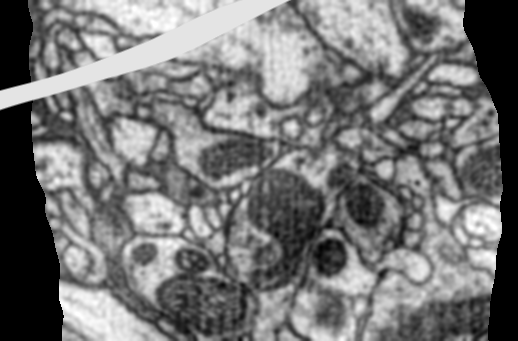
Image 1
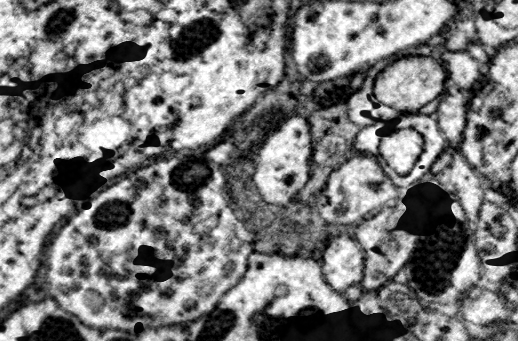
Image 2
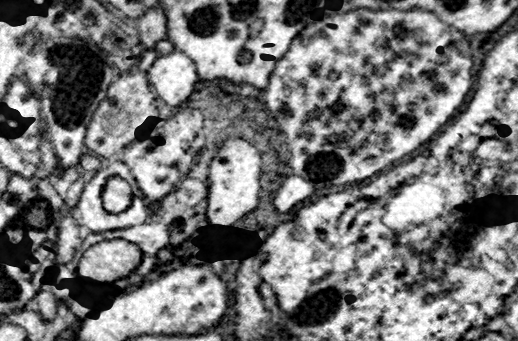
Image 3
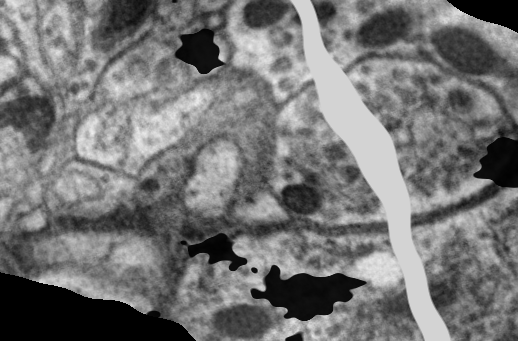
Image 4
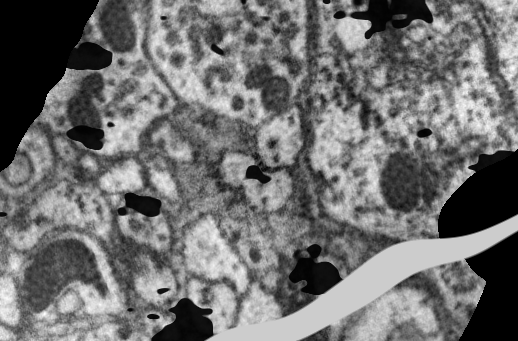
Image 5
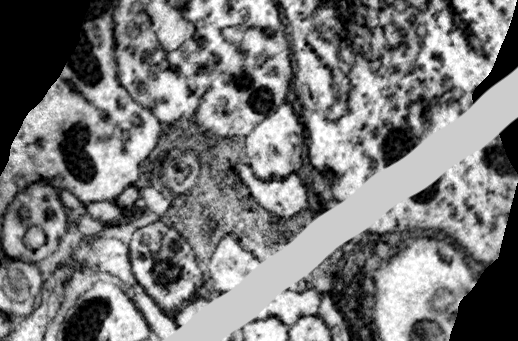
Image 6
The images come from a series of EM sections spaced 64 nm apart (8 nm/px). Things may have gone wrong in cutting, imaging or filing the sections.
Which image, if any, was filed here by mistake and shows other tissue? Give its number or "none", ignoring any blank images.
1

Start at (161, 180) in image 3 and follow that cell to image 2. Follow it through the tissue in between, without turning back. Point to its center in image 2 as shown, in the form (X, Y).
(359, 186)

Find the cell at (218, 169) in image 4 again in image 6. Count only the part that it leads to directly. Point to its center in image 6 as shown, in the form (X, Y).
(283, 197)

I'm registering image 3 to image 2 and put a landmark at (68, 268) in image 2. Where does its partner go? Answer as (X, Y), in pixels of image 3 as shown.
(448, 69)

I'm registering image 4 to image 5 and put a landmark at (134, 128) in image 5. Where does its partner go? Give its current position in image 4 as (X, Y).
(257, 59)

